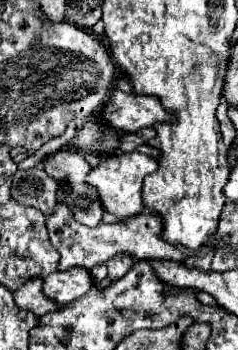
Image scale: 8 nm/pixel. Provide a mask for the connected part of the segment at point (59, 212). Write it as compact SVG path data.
M55 208L51 216L47 216L47 228L51 244L59 250L59 270L69 270L73 266L85 266L93 268L97 264L105 264L113 256L129 254L133 260L175 260L185 262L189 256L193 256L193 250L169 244L163 234L163 220L157 214L145 212L141 216L123 220L119 224L99 224L97 228L85 228L85 224L77 224L73 220L73 214L67 208Z

